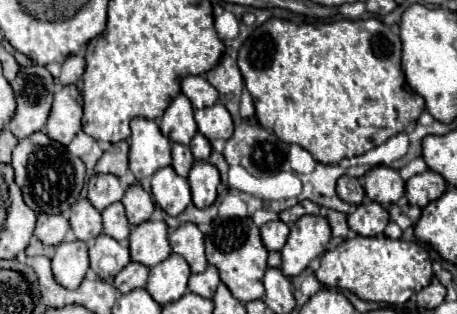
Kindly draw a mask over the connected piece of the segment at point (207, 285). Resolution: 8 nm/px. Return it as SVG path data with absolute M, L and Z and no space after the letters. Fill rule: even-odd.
M208 266L202 274L192 274L188 280L188 290L204 296L204 298L212 298L216 292L216 286L220 284L220 276L218 270L214 266Z

